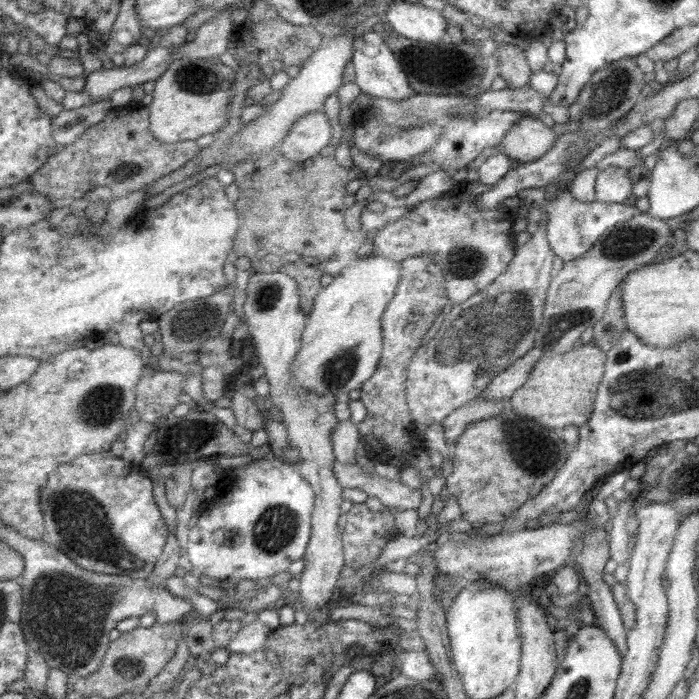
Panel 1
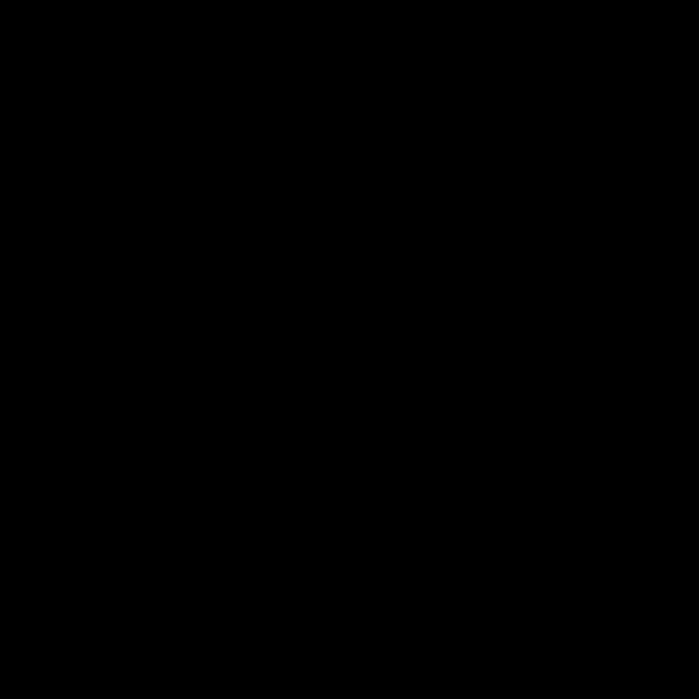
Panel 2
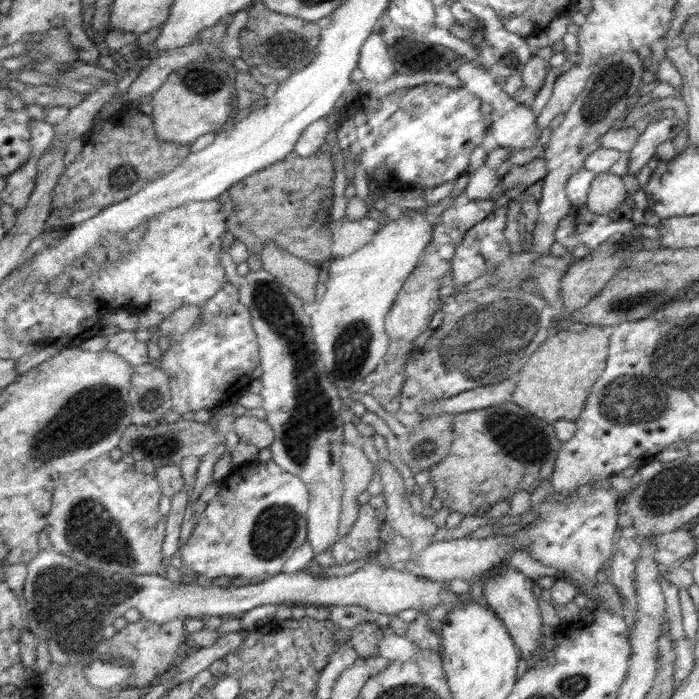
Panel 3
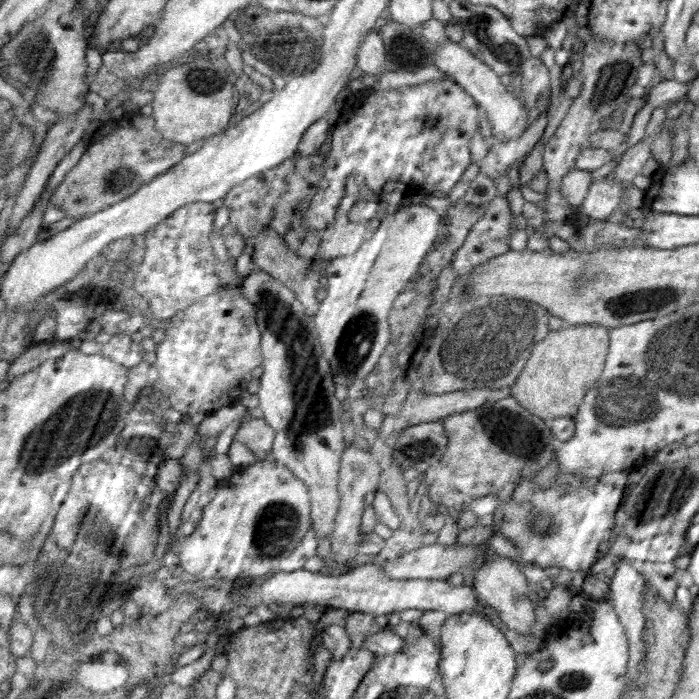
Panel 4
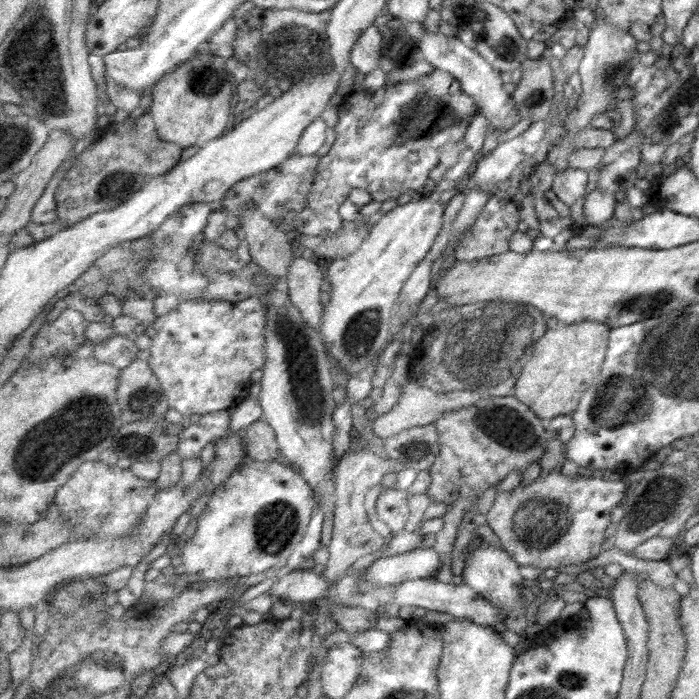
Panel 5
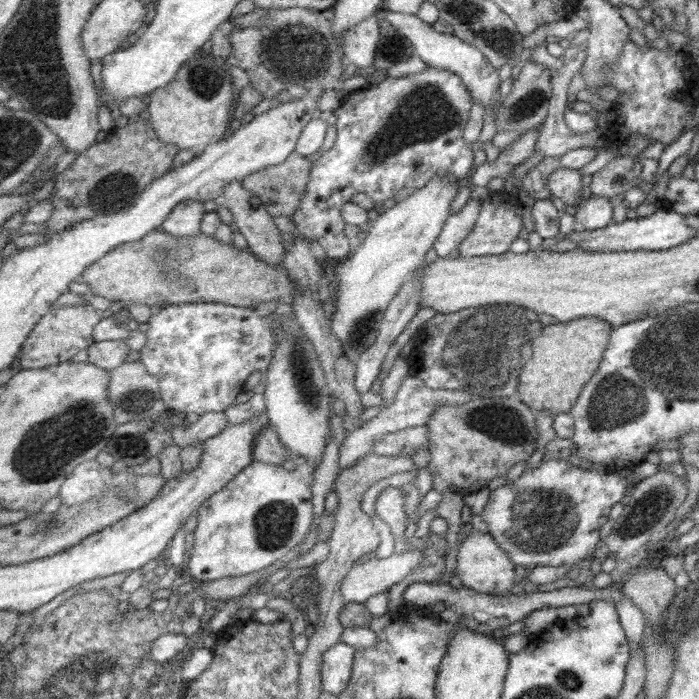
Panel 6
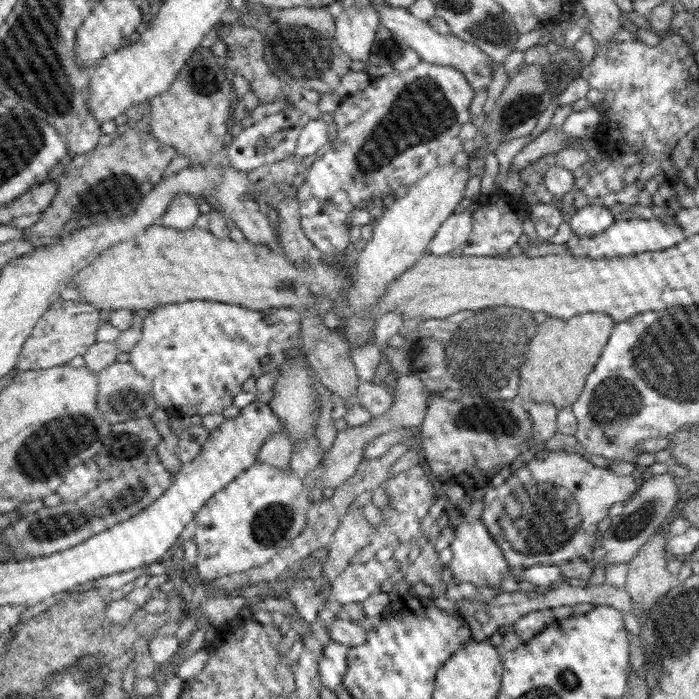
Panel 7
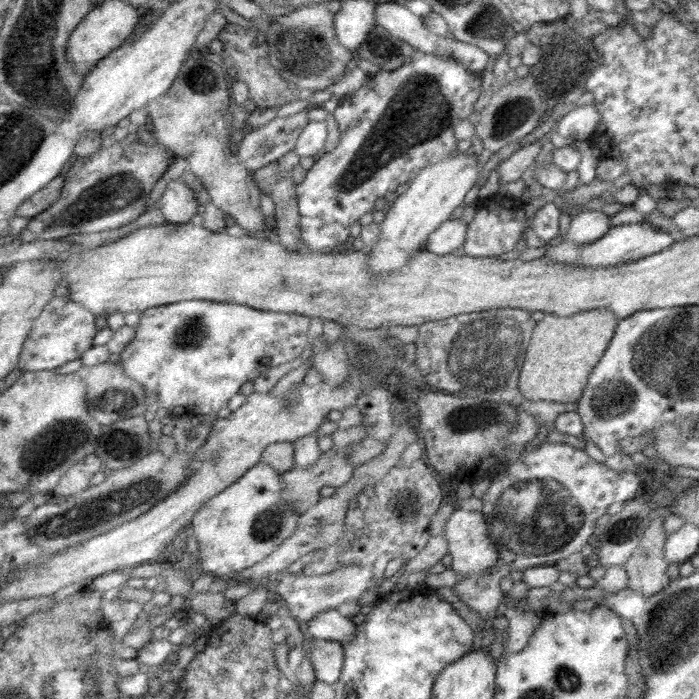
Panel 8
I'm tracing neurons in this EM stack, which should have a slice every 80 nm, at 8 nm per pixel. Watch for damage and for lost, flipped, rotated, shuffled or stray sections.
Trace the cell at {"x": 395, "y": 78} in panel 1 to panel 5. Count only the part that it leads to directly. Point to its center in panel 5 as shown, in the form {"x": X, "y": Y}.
{"x": 366, "y": 57}

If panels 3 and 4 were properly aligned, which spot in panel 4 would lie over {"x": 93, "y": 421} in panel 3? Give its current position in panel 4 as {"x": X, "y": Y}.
{"x": 93, "y": 421}

